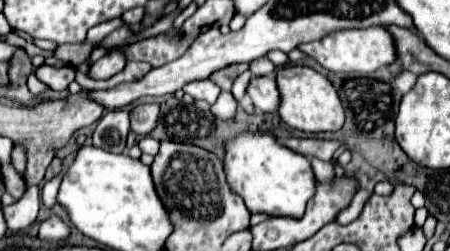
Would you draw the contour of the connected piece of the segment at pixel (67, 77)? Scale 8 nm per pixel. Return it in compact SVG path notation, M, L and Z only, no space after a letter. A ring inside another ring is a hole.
M42 65L38 71L36 71L36 77L50 85L50 89L54 91L66 91L68 85L76 79L76 69L72 65L66 65L66 67L52 67L52 65Z

